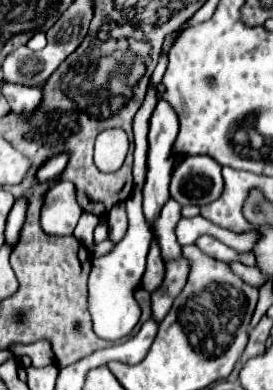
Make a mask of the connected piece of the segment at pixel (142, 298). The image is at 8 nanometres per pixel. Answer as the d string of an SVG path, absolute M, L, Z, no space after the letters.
M142 286L138 287L135 290L135 299L141 307L141 317L137 325L133 328L132 332L130 333L130 336L135 335L135 333L137 333L141 328L141 325L143 325L143 323L145 323L147 319L150 319L152 315L150 293L147 292Z

